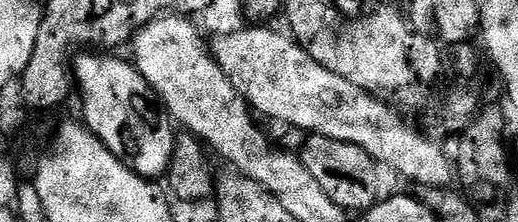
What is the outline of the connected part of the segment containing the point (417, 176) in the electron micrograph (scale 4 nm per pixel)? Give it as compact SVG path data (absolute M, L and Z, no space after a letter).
M247 26L241 32L234 32L228 36L216 36L209 44L211 55L221 66L221 70L225 70L229 82L233 82L236 90L243 95L243 99L260 117L268 116L271 120L292 124L293 127L305 132L304 134L323 135L337 142L363 147L377 165L398 173L404 181L412 180L412 185L415 186L424 184L434 188L446 188L456 179L448 149L440 141L431 139L420 129L419 133L417 129L410 128L395 113L398 111L386 100L378 100L377 97L370 96L365 90L361 90L361 86L353 86L353 82L331 73L321 66L320 62L315 62L298 41L287 34L282 36L271 28L273 27Z

